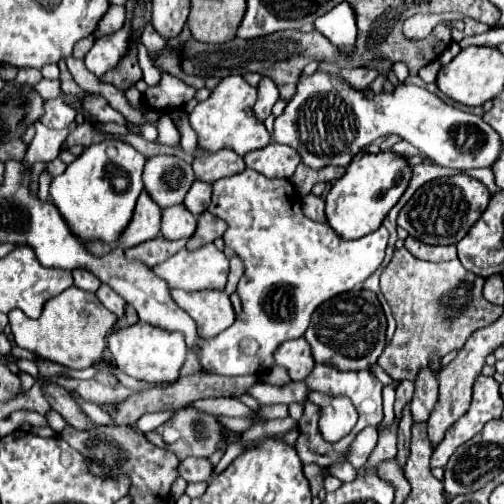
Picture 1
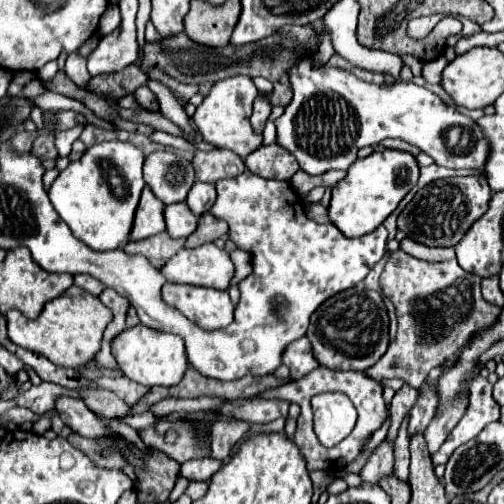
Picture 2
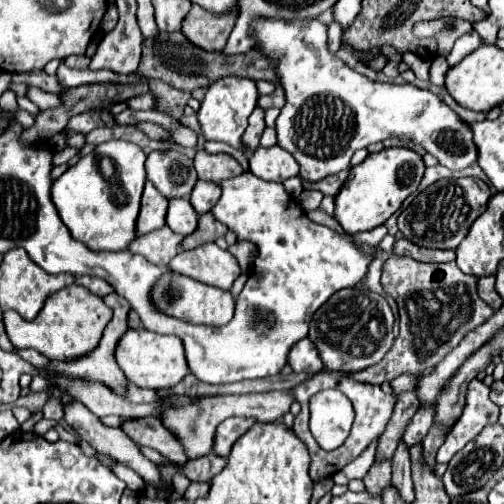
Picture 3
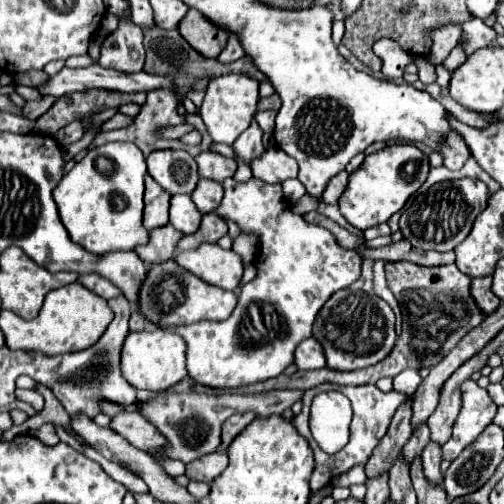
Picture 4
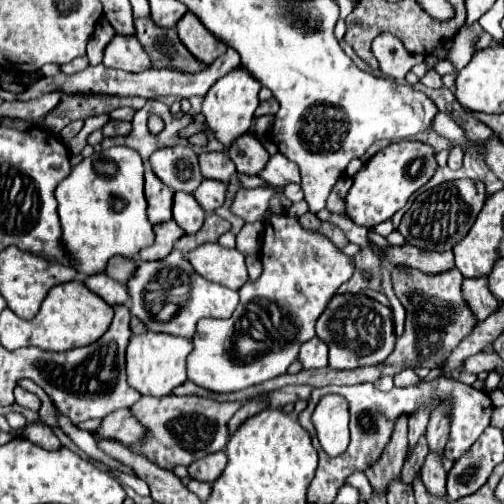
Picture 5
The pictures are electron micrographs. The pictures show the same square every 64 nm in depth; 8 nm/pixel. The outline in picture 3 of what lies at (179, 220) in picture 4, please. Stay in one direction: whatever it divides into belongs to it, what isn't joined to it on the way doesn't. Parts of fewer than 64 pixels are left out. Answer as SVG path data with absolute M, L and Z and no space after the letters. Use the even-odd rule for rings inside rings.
M180 198L180 200L170 200L170 206L168 206L168 218L166 218L168 226L182 234L182 236L188 236L196 230L198 226L198 214L196 210L192 208L190 200L188 198Z

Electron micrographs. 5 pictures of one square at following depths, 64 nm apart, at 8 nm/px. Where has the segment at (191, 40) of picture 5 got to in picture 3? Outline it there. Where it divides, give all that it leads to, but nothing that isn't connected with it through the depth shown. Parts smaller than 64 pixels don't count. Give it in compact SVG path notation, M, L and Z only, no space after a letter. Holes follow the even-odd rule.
M194 4L182 20L182 34L206 52L220 52L224 50L226 40L234 28L234 20L234 14L218 16Z

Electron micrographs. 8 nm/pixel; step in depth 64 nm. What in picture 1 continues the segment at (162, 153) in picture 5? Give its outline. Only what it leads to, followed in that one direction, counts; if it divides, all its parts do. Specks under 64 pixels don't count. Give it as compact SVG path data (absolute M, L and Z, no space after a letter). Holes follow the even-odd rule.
M152 156L144 166L144 188L160 208L182 204L194 182L192 166L176 156Z

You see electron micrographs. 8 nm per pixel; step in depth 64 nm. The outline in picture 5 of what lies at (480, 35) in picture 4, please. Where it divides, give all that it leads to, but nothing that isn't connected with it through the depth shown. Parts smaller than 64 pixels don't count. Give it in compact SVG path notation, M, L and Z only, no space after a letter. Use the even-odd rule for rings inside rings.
M478 22L470 28L470 30L460 30L458 34L456 34L456 38L454 38L454 42L452 42L452 48L446 52L446 56L444 56L444 60L448 60L454 68L456 68L456 72L460 72L468 62L470 62L470 58L472 58L472 42L476 40L476 36L482 32L482 28L478 26Z

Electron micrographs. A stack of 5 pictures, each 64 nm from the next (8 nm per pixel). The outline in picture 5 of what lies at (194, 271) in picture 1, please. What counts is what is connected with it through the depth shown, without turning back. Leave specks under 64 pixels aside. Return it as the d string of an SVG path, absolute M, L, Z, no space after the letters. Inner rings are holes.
M212 242L188 252L186 258L206 280L228 286L230 290L240 290L248 282L244 254L238 250L230 250Z

